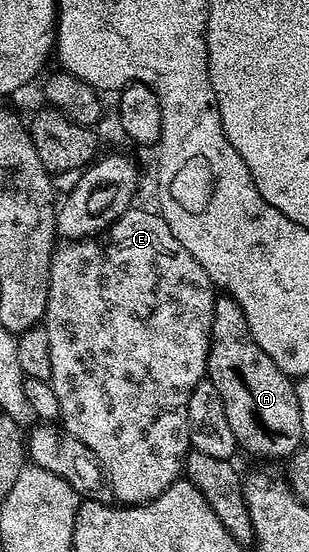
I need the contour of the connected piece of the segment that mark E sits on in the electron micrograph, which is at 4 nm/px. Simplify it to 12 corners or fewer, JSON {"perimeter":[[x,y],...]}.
{"perimeter":[[158,213],[51,258],[62,429],[114,501],[192,449],[217,297]]}

